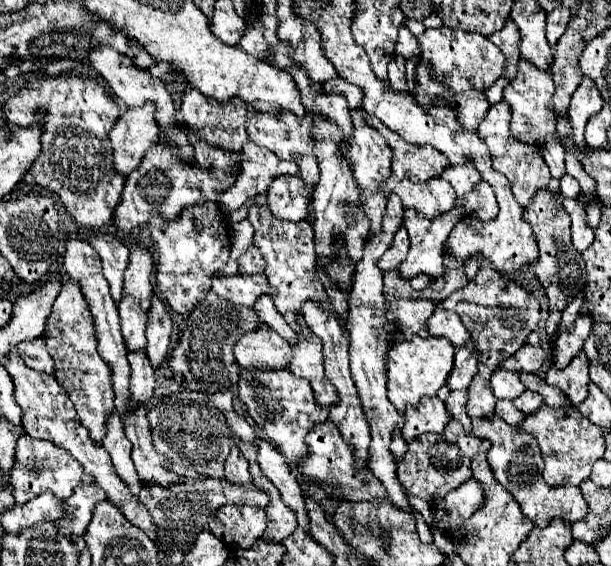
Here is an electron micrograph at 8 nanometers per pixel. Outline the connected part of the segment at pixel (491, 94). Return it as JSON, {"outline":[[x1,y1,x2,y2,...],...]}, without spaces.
{"outline":[[498,79,494,85,490,85,484,93,486,97,490,99,490,103,496,103,496,101,502,101,502,89,506,85,506,79]]}

